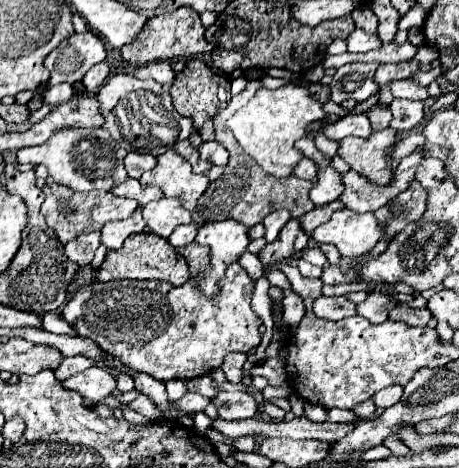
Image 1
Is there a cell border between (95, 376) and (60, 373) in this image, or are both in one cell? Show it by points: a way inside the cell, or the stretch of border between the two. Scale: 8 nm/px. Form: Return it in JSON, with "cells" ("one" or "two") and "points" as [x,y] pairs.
{"cells":"two","points":[[60,381],[84,372],[87,368],[98,363]]}

